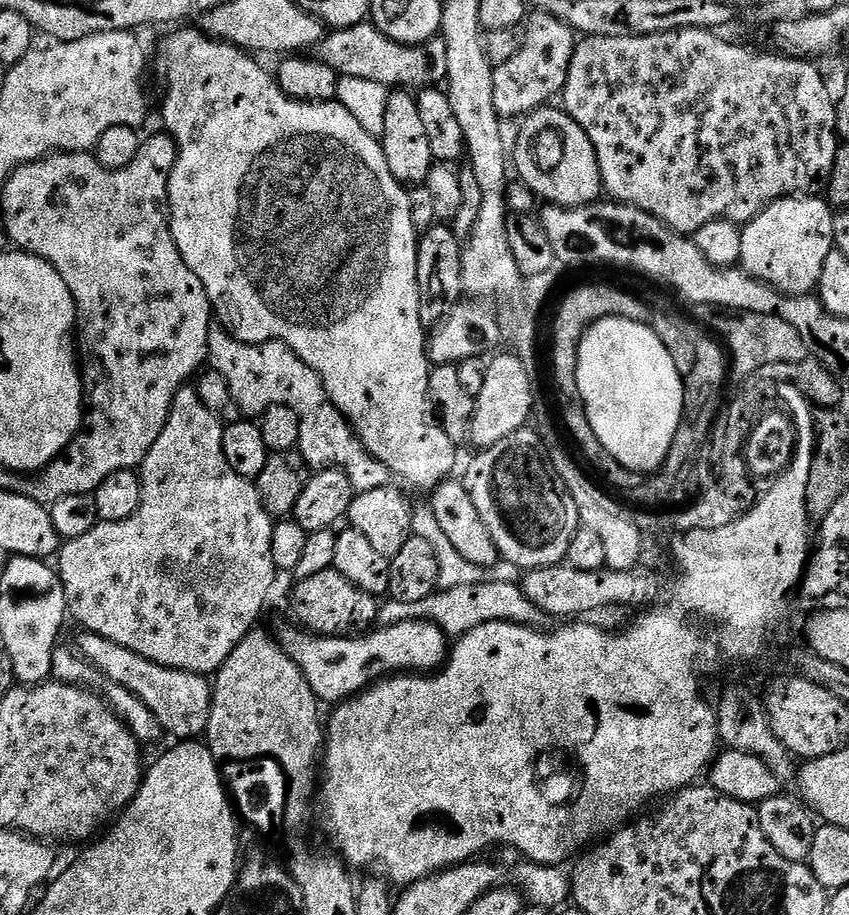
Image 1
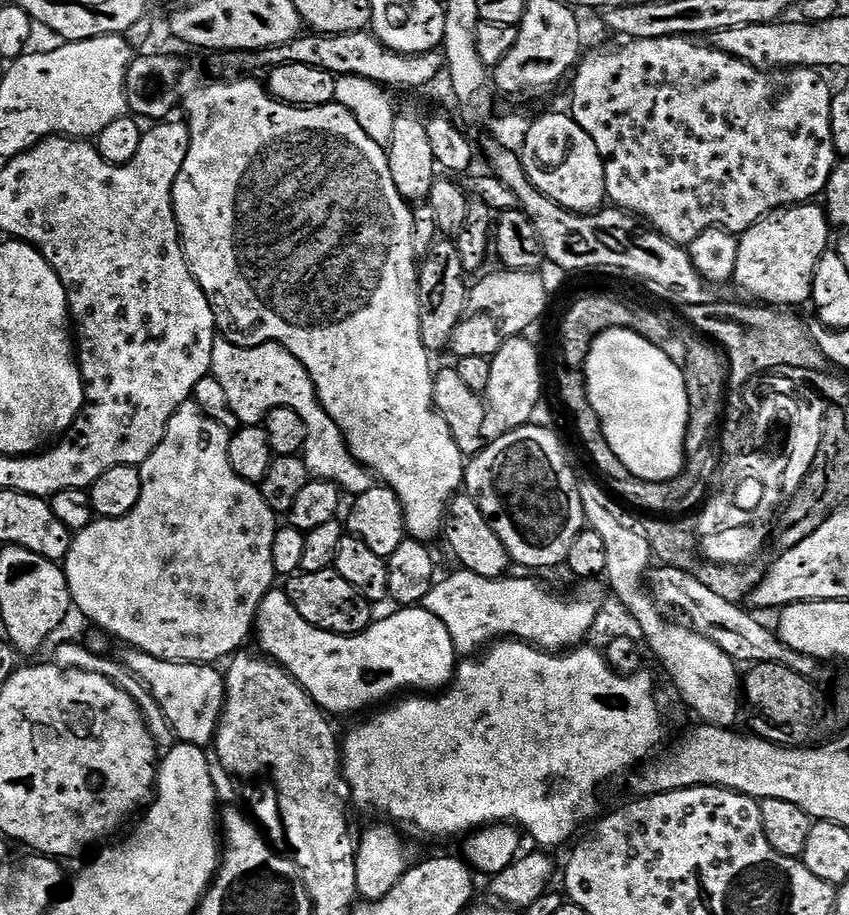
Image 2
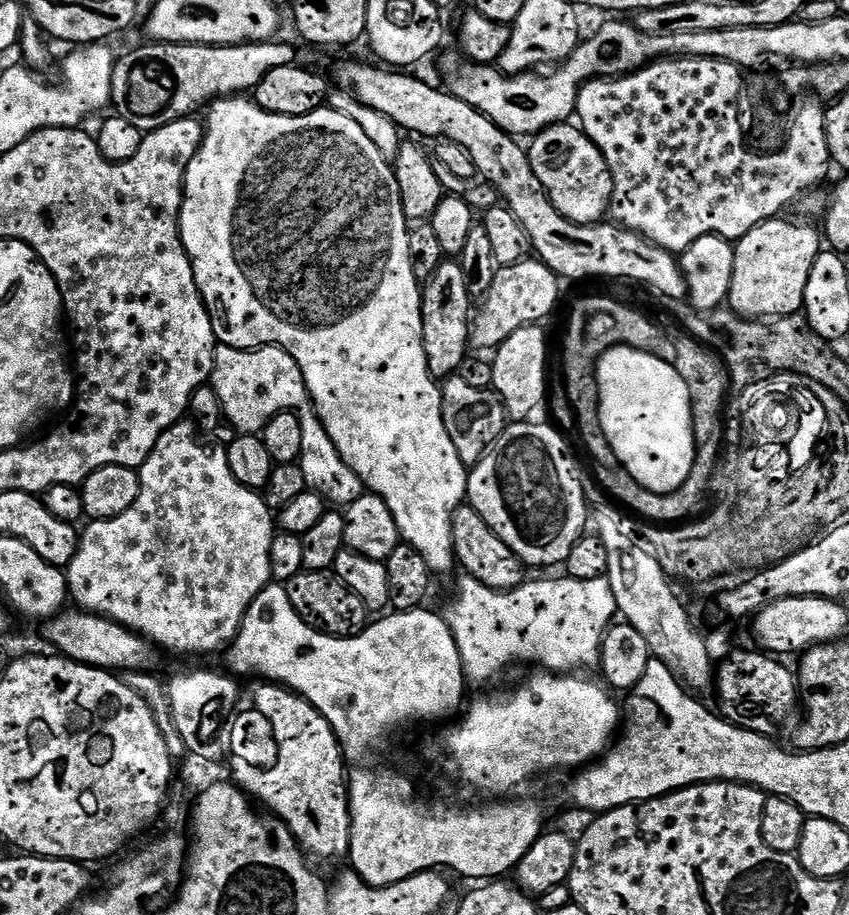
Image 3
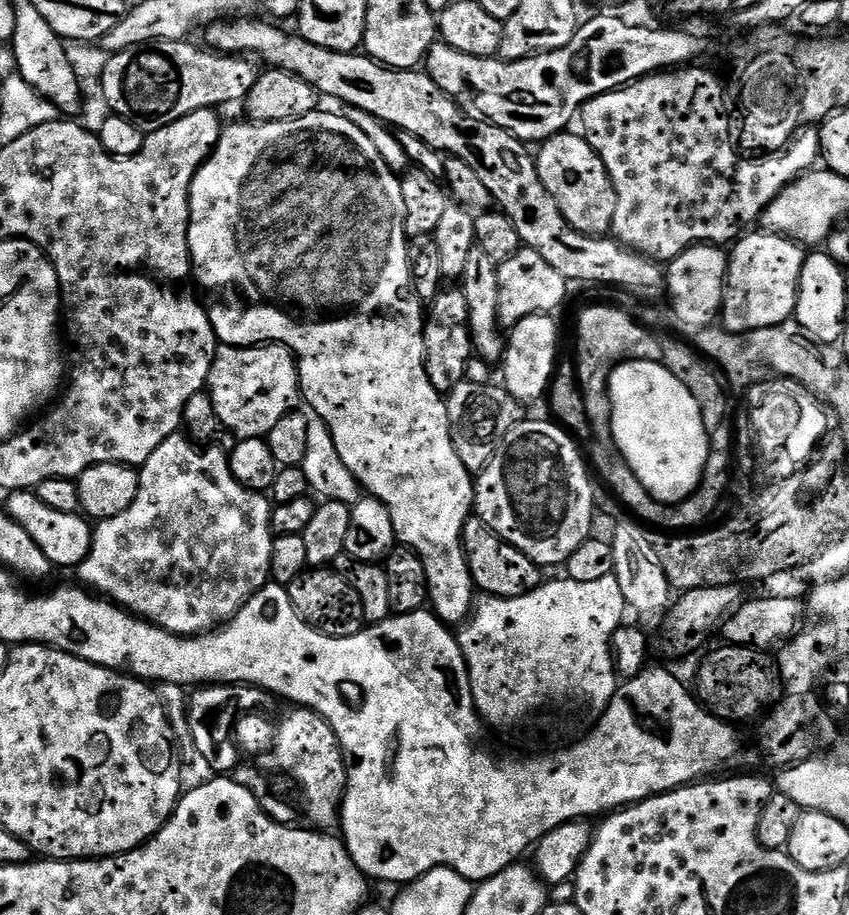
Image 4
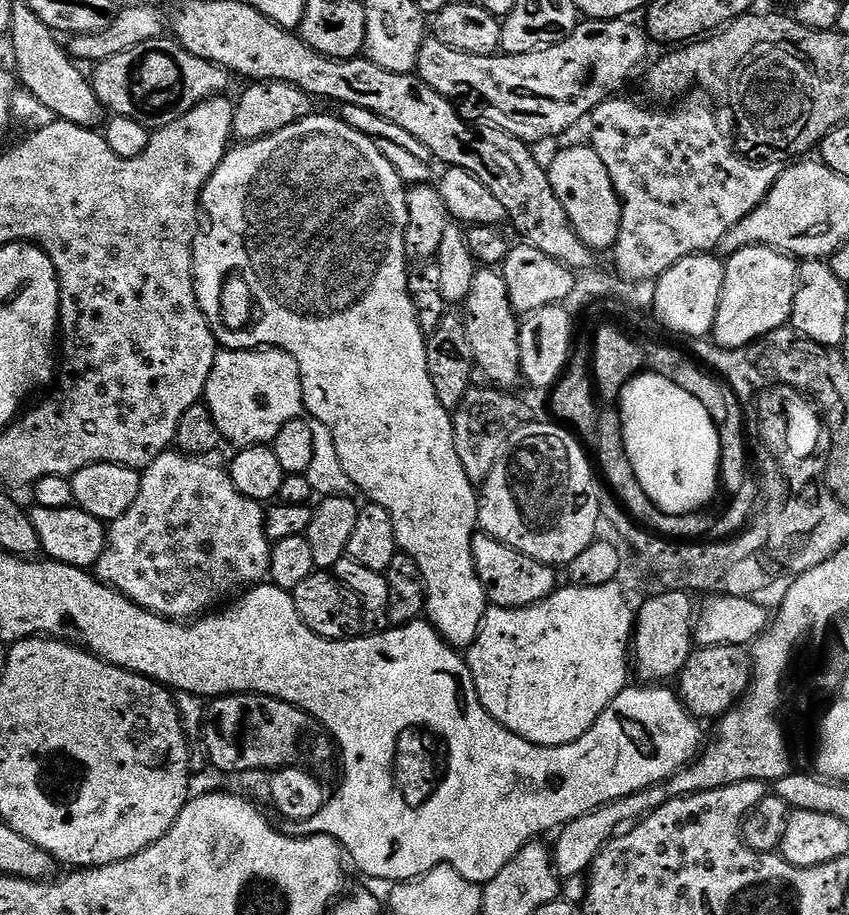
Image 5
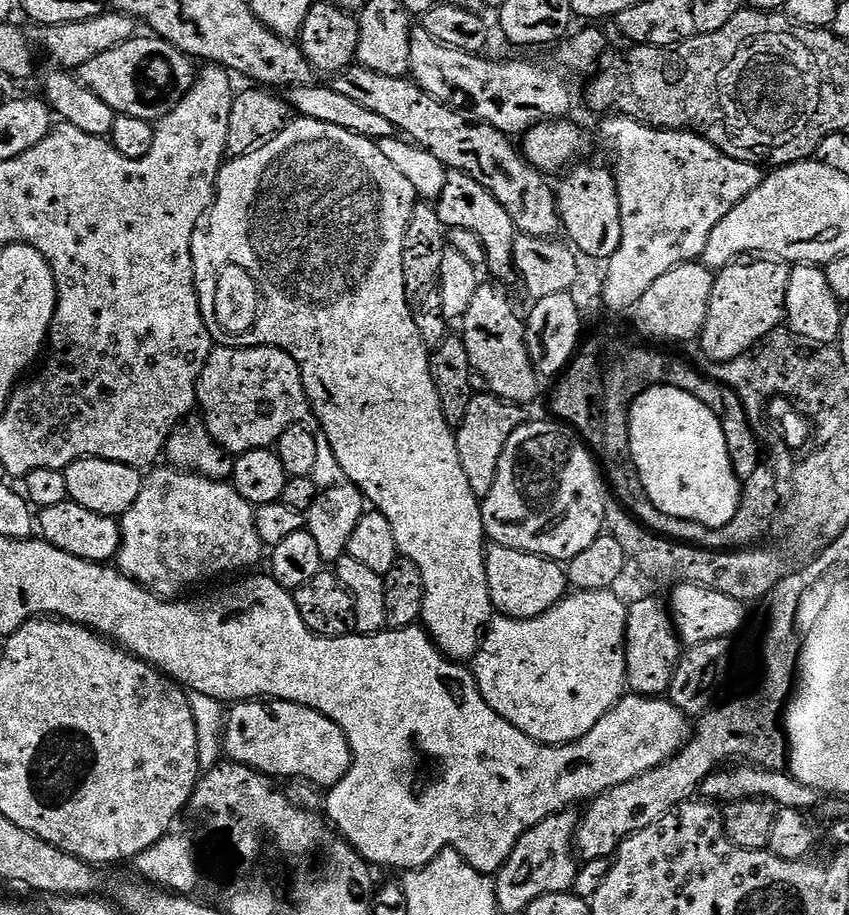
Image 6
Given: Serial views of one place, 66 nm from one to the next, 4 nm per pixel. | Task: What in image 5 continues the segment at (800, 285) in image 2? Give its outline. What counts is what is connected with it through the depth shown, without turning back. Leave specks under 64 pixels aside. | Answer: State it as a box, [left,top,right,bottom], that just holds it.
[711,244,799,348]

